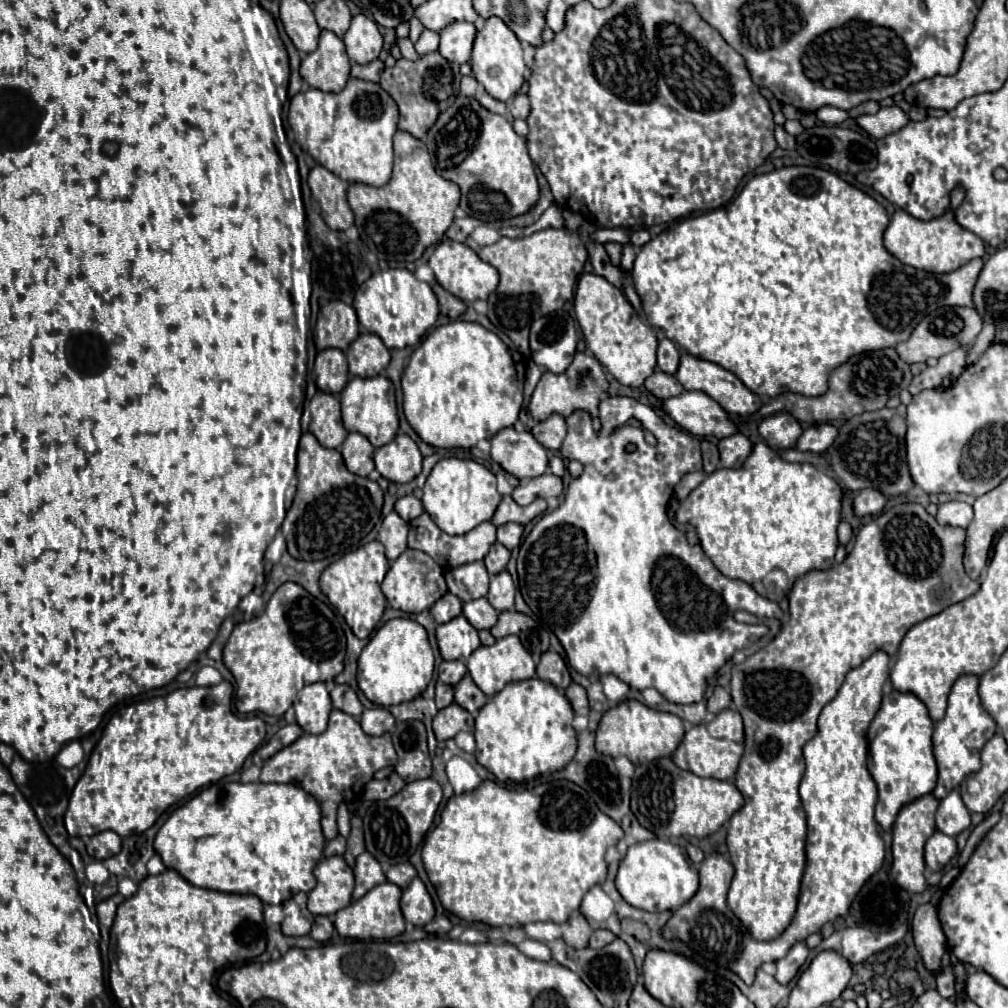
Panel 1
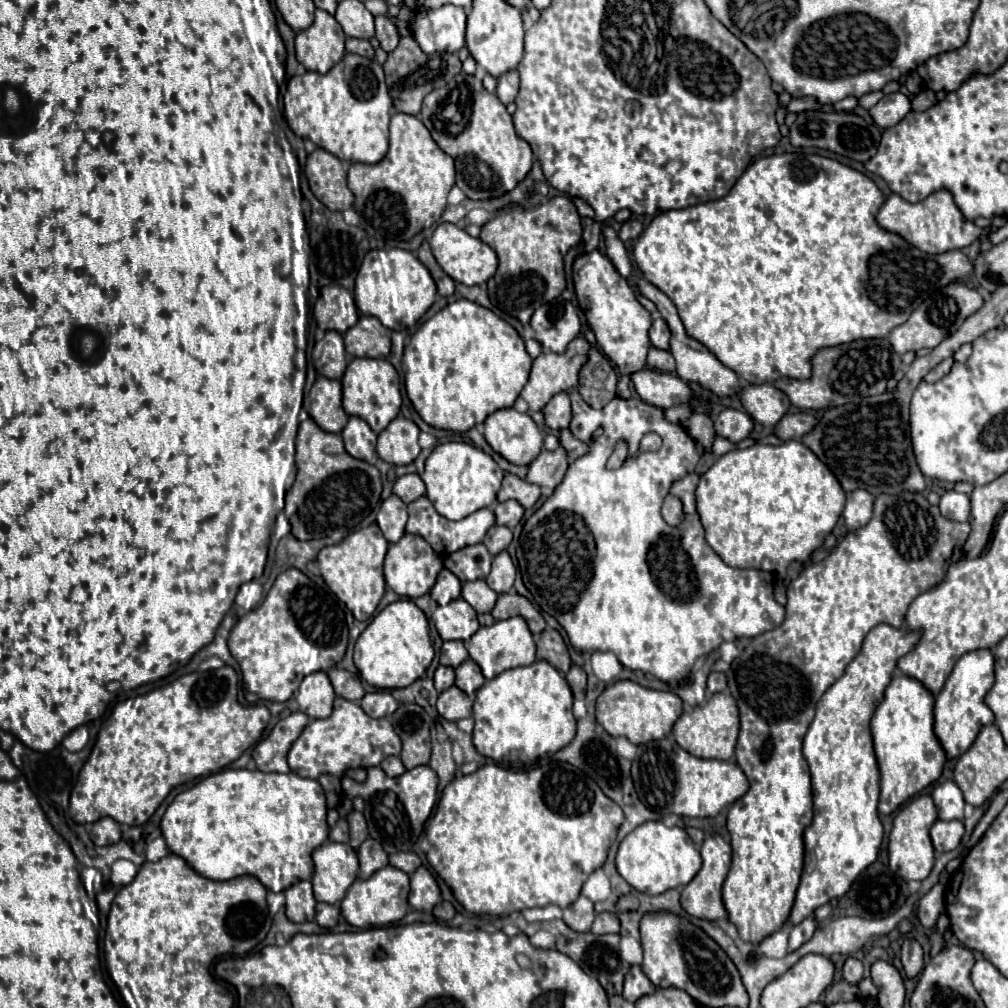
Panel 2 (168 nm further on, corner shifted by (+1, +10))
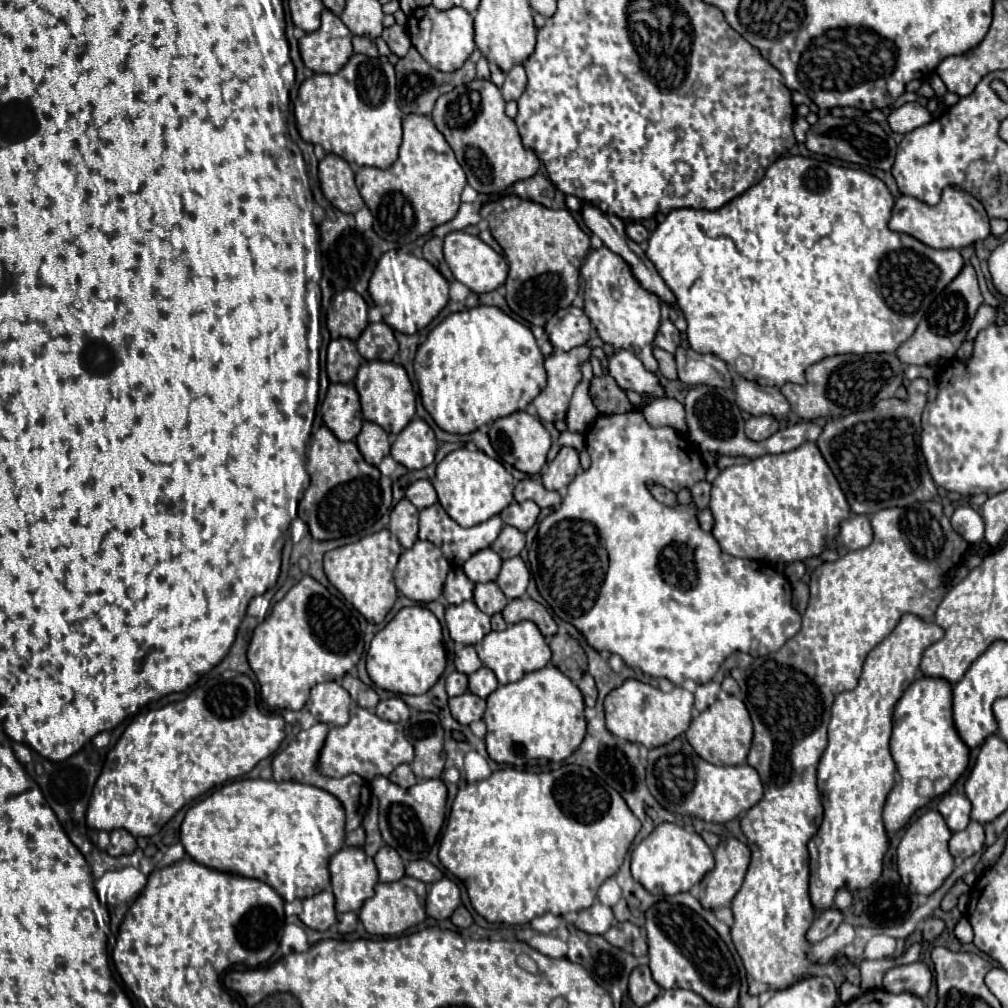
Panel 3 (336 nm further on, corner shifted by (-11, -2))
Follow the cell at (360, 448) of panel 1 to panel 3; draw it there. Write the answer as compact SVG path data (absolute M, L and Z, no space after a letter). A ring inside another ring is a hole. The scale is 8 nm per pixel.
M364 422L360 434L356 436L356 446L360 448L364 460L372 466L378 466L382 458L390 454L388 434L378 424L372 422Z

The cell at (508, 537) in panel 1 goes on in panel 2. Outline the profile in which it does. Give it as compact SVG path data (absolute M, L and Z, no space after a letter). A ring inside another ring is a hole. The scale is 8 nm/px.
M506 500L506 502L496 502L494 504L494 514L496 514L496 522L508 528L514 528L522 516L524 516L524 508L520 502L516 500Z

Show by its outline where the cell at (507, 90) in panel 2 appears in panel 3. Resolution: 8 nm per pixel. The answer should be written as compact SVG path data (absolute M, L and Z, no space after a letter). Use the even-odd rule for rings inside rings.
M514 66L508 74L506 74L506 82L502 86L502 94L504 94L504 100L510 102L510 100L518 100L522 96L522 92L526 90L526 72L524 72L524 66Z

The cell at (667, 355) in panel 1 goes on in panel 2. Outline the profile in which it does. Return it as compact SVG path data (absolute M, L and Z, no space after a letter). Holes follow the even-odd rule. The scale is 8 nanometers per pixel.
M656 318L652 322L652 328L648 332L648 338L650 338L652 346L656 346L660 350L668 350L670 348L668 346L668 342L670 342L670 328L668 328L668 324L662 318Z

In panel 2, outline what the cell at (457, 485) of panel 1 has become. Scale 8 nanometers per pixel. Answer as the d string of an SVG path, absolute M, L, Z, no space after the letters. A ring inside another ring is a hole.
M446 442L436 446L428 456L426 468L422 472L426 496L448 520L462 520L480 508L492 506L496 502L496 492L500 490L502 476L502 468L492 460L490 454L466 442Z

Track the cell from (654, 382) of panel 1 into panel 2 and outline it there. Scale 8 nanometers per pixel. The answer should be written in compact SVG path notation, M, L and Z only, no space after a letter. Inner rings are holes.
M650 348L648 350L648 368L658 370L658 372L674 372L674 360L672 354L668 350L660 350L660 348Z

